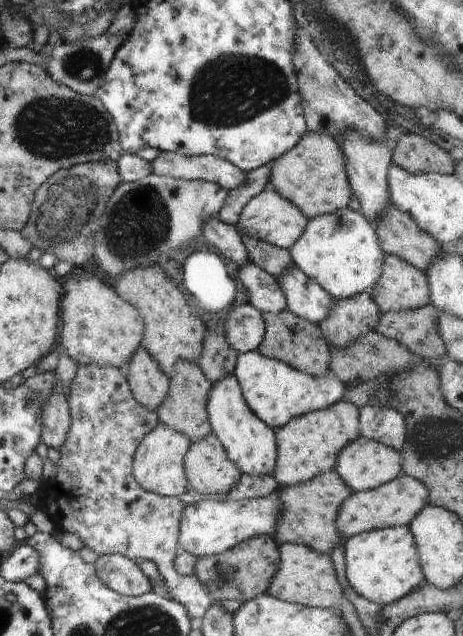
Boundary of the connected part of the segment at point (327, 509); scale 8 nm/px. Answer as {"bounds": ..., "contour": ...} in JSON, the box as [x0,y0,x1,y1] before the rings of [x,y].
{"bounds":[272,469,351,556],"contour":[[[335,469],[317,474],[311,480],[301,482],[301,484],[278,486],[275,494],[279,496],[283,510],[279,516],[278,530],[275,530],[275,536],[272,538],[279,546],[283,543],[307,545],[319,554],[331,556],[335,546],[341,544],[335,518],[339,514],[339,506],[351,496],[351,492],[351,488],[343,482]]]}

